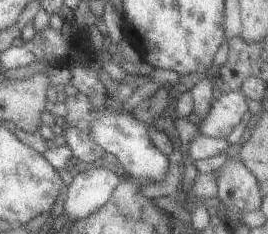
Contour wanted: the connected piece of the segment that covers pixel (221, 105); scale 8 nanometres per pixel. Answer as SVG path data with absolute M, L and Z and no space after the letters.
M240 91L223 92L213 99L207 115L197 125L197 134L226 139L241 118L246 117L247 103Z

